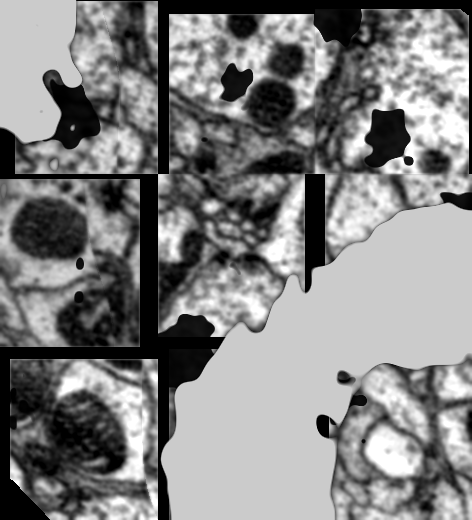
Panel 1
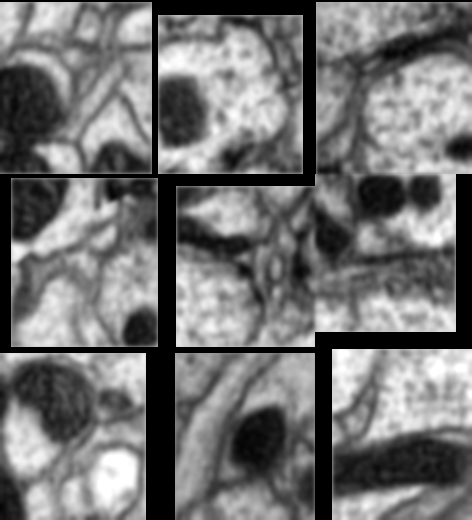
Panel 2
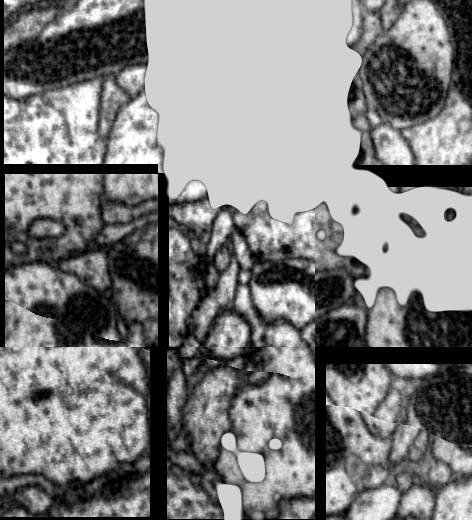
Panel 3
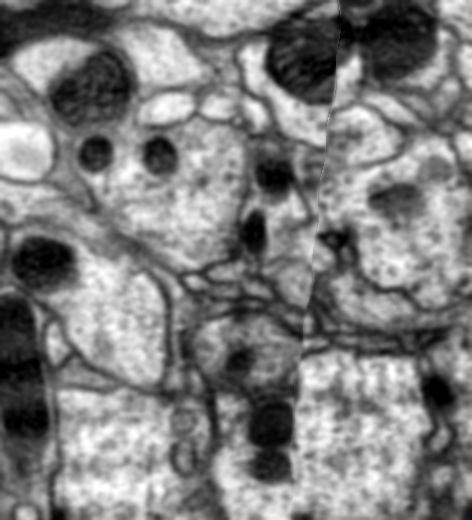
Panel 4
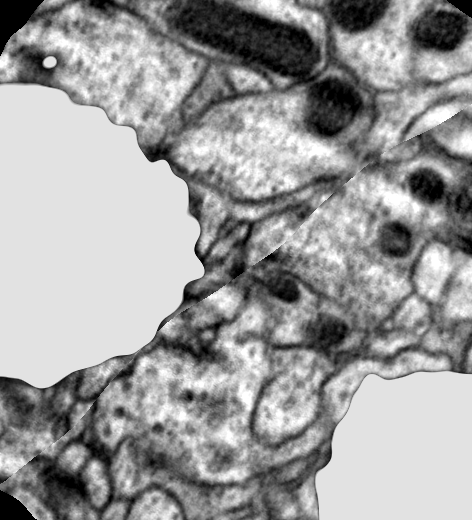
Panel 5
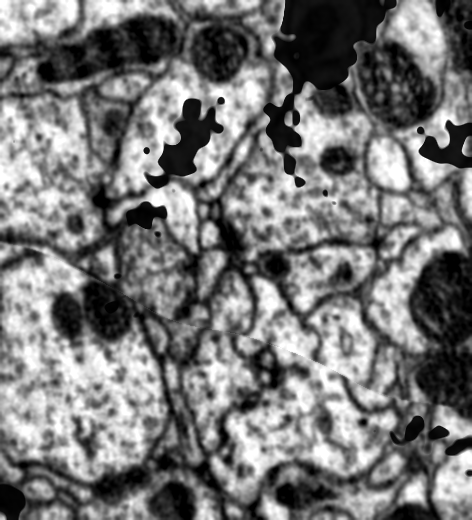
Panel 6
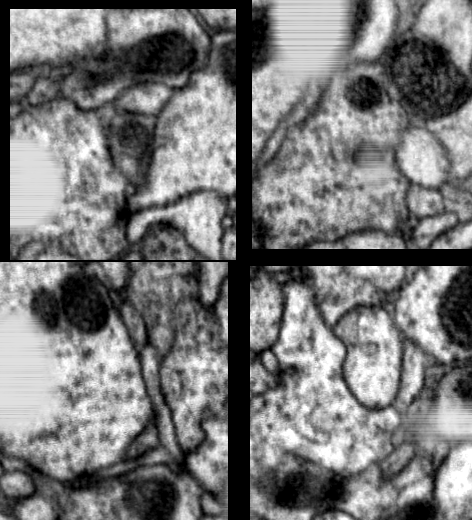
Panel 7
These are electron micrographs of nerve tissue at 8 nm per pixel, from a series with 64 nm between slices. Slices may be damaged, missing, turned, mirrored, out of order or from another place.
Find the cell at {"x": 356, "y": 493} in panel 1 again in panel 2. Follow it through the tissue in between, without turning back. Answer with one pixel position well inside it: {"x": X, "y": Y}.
{"x": 62, "y": 467}

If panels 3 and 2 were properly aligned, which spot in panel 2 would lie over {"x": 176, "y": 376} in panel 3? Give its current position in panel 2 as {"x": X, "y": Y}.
{"x": 344, "y": 154}

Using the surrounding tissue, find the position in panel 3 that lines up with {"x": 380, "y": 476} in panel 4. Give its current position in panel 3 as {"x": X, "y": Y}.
{"x": 29, "y": 434}

